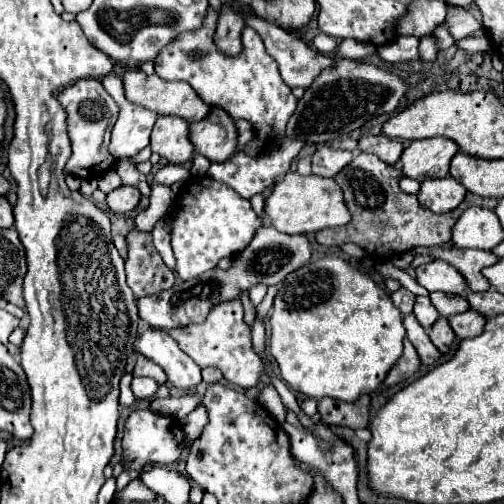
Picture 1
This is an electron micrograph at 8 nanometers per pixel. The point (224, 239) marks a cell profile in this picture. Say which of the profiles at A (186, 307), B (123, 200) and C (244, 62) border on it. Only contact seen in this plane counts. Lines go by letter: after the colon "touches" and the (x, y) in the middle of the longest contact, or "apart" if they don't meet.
A: touches (249, 243)
B: apart
C: touches (228, 185)

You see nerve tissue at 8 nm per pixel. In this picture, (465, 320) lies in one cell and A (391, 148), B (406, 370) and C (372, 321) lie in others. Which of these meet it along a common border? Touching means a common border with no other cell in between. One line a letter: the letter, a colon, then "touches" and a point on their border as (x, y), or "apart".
A: apart
B: apart
C: apart

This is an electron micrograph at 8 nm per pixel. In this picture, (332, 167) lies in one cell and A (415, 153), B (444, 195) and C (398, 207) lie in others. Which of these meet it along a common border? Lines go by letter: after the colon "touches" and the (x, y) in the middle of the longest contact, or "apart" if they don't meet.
A: apart
B: apart
C: touches (345, 165)

